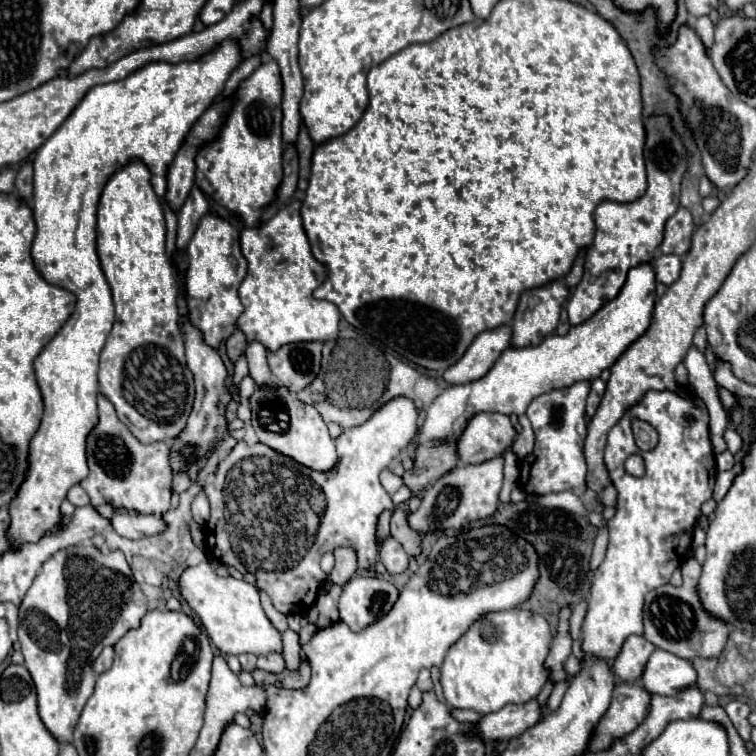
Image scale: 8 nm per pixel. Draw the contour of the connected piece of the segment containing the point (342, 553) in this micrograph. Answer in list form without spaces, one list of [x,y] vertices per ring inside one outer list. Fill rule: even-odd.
[[[349,545],[339,547],[337,551],[333,551],[333,555],[335,555],[335,567],[327,575],[325,589],[329,589],[333,583],[345,585],[357,571],[357,553],[353,547],[349,547]]]

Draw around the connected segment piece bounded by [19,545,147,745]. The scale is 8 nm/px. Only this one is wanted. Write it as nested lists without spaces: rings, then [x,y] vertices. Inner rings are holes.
[[[75,545],[57,551],[51,559],[43,563],[41,573],[35,577],[19,607],[19,643],[25,657],[25,667],[29,669],[37,689],[39,717],[47,731],[61,745],[73,741],[73,731],[77,727],[81,711],[93,693],[93,661],[97,659],[103,647],[115,645],[129,629],[139,627],[139,621],[145,613],[147,599],[135,583],[121,551],[103,553],[93,545]]]

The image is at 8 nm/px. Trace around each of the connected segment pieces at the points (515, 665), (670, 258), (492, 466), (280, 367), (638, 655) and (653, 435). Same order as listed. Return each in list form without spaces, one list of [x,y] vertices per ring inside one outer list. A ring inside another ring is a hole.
[[[509,609],[483,615],[445,655],[439,681],[447,703],[485,715],[499,711],[507,703],[527,703],[535,699],[547,681],[543,661],[549,653],[549,643],[551,629],[537,613]]]
[[[659,255],[651,261],[655,279],[663,285],[671,285],[681,273],[681,259],[677,255]]]
[[[495,457],[479,465],[459,465],[437,479],[421,497],[421,507],[409,513],[407,523],[413,531],[425,535],[441,529],[461,529],[471,521],[485,519],[495,513],[503,483],[503,459]]]
[[[305,341],[283,345],[277,351],[267,351],[271,373],[281,385],[289,387],[293,393],[301,391],[319,373],[321,347],[323,343],[319,341]]]
[[[631,635],[625,639],[619,655],[613,661],[613,671],[621,681],[637,681],[645,669],[649,655],[653,653],[653,645],[639,635]]]
[[[640,419],[632,421],[632,432],[637,447],[642,451],[648,451],[656,447],[658,443],[658,433],[649,423]]]

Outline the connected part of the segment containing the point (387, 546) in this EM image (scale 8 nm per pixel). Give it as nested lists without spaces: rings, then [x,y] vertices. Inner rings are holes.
[[[387,537],[381,543],[381,547],[379,547],[379,559],[387,567],[387,571],[393,573],[393,575],[403,573],[407,569],[407,561],[409,561],[405,549],[393,537]]]

